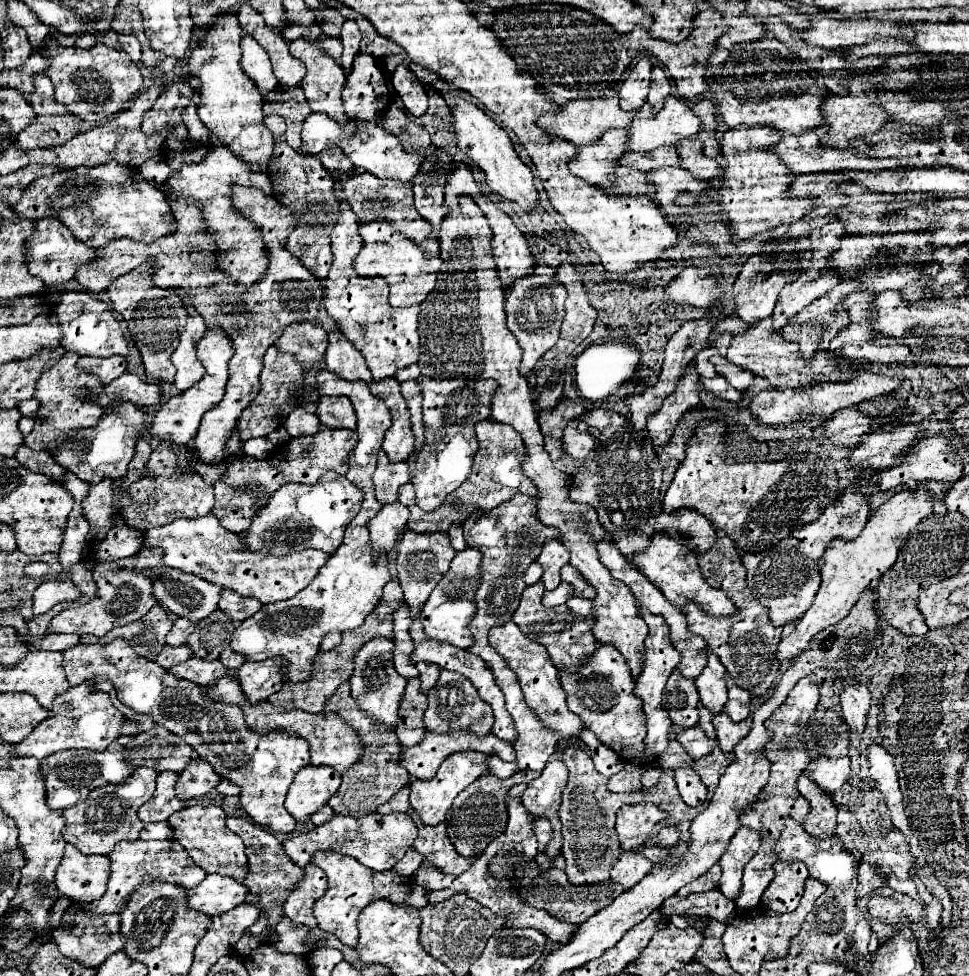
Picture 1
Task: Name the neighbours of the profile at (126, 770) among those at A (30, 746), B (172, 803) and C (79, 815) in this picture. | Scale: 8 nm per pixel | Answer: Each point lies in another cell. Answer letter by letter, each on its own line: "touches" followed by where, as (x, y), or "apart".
A: touches (77, 747)
B: apart
C: touches (100, 787)

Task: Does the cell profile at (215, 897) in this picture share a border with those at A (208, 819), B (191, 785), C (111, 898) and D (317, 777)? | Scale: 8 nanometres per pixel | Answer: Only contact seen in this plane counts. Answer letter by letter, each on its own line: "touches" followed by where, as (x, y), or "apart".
A: touches (226, 875)
B: apart
C: touches (199, 883)
D: apart

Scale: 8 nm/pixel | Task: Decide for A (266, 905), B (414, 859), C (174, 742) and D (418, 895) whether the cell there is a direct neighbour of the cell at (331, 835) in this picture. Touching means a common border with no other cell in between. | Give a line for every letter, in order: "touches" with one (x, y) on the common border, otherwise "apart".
A: touches (290, 857)
B: touches (402, 857)
C: apart
D: touches (352, 858)

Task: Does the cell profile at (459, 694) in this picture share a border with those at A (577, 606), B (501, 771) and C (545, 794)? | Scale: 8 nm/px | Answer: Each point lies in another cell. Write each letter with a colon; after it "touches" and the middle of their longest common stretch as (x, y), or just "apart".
A: apart
B: apart
C: apart

